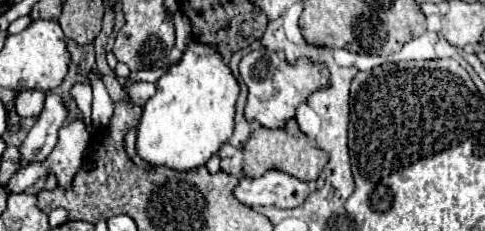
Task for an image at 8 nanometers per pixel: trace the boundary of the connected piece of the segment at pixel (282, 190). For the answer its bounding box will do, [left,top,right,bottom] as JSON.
[235,169,311,209]

